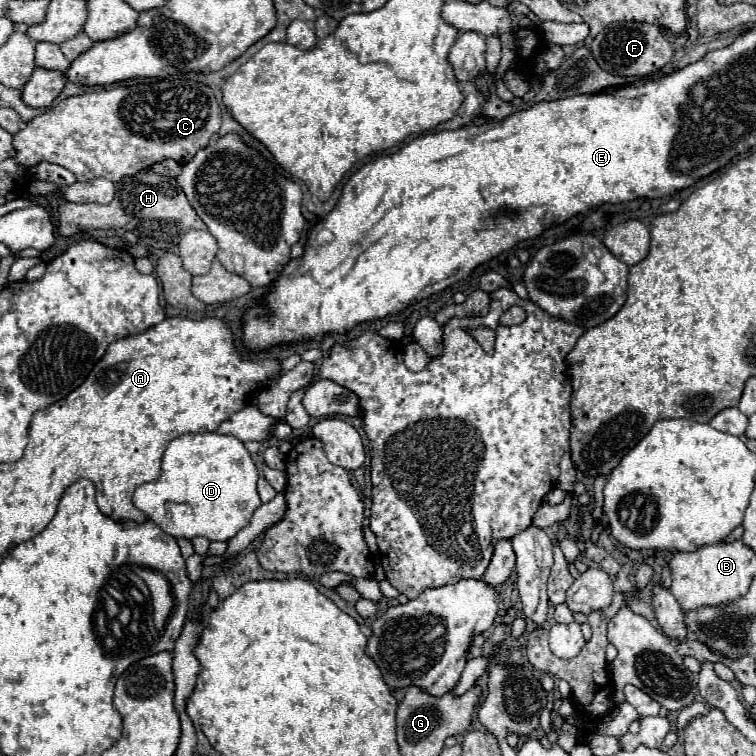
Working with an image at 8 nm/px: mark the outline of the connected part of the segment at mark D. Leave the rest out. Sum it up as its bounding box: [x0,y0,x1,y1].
[134,432,262,540]

